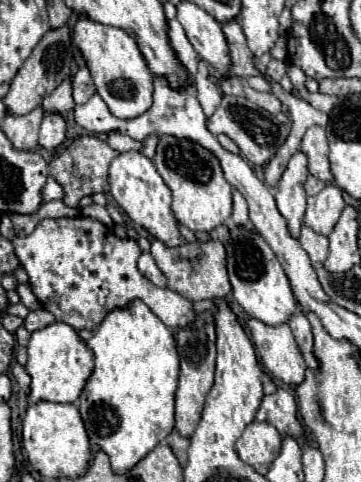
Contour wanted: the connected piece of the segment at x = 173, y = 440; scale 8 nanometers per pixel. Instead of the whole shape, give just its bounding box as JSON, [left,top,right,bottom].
[167,431,189,465]

